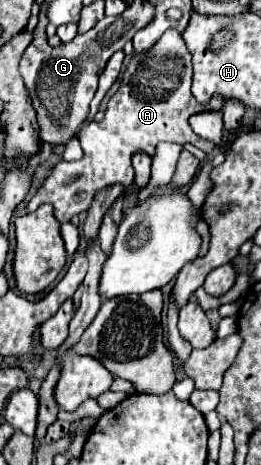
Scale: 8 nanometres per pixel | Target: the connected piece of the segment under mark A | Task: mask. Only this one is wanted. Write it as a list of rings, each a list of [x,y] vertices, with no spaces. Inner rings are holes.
[[[175,29],[165,31],[165,35],[157,41],[157,45],[145,55],[133,55],[131,63],[123,73],[119,91],[109,99],[103,121],[91,121],[79,133],[79,141],[85,151],[83,159],[57,163],[53,167],[53,173],[45,179],[43,187],[29,201],[27,209],[33,213],[39,205],[51,203],[55,207],[55,217],[59,223],[65,223],[73,215],[89,211],[97,191],[111,187],[115,183],[129,187],[135,179],[133,165],[131,165],[133,153],[147,151],[149,155],[153,155],[161,139],[167,139],[167,143],[179,143],[179,145],[193,143],[195,147],[203,149],[207,155],[213,153],[215,145],[195,135],[187,119],[189,115],[199,111],[221,109],[223,99],[213,99],[209,107],[201,107],[191,93],[191,77],[193,77],[191,53],[183,37]]]

